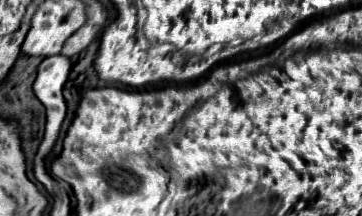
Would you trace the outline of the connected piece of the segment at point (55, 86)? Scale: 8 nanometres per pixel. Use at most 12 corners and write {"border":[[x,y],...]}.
{"border":[[45,57],[33,91],[47,109],[45,139],[55,147],[67,117],[69,59]]}

